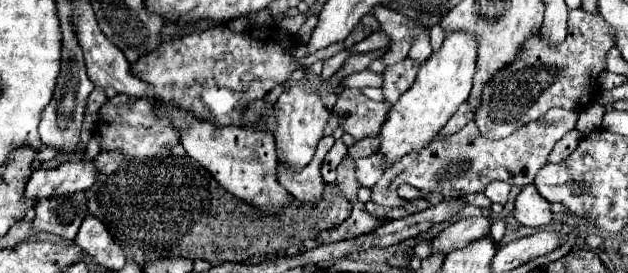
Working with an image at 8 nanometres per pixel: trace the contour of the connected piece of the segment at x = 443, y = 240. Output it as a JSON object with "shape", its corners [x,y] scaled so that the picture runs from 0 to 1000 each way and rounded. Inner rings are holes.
{"shape":[[[772,795],[756,802],[731,802],[718,817],[712,839],[705,839],[689,883],[686,883],[686,927],[715,934],[725,912],[737,912],[744,890],[766,875],[779,853],[779,810]]]}

